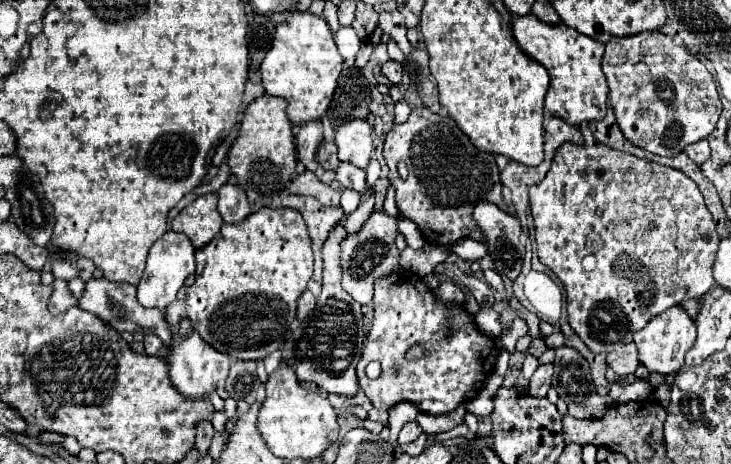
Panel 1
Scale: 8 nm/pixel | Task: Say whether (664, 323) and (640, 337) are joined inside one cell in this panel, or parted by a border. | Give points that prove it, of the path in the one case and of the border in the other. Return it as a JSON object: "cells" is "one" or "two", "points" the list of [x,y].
{"cells":"one","points":[[651,330]]}

